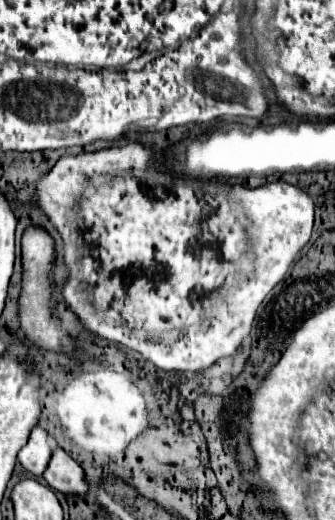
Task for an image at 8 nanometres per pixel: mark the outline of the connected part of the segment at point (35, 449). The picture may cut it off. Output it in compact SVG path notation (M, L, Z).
M36 426L26 442L26 446L18 452L18 462L34 476L42 476L52 456L52 446L48 442L48 434L44 428Z

